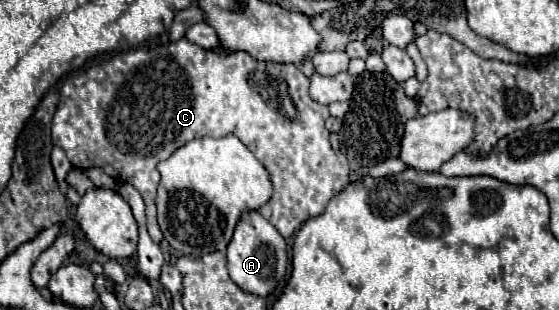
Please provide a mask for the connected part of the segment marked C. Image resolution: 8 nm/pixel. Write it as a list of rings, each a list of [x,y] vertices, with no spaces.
[[[181,38],[165,46],[149,44],[119,52],[109,60],[97,62],[85,72],[65,80],[59,94],[61,102],[53,116],[53,144],[65,150],[75,168],[101,168],[111,178],[135,186],[145,200],[147,226],[155,242],[163,240],[163,232],[157,224],[155,192],[159,178],[153,178],[153,168],[193,138],[237,134],[239,140],[269,168],[275,194],[259,208],[259,212],[283,238],[289,238],[307,218],[319,216],[325,210],[325,204],[349,184],[349,162],[329,144],[329,130],[325,128],[329,110],[309,98],[309,78],[295,64],[259,62],[247,52],[205,50],[187,38]]]

